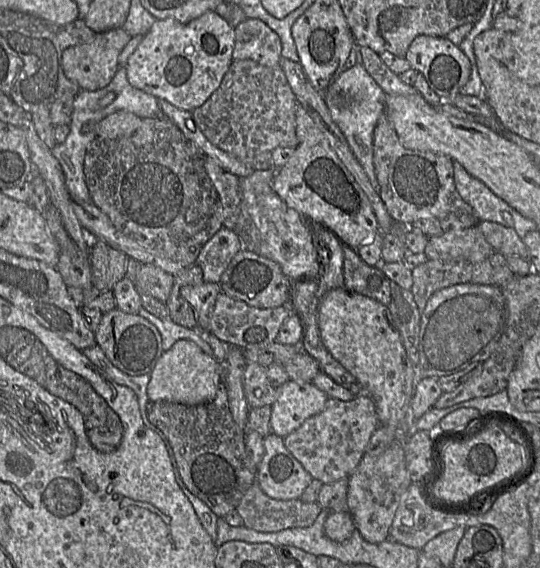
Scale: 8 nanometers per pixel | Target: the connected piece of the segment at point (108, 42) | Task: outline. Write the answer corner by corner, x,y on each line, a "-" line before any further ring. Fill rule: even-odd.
119,27
97,34
91,42
67,48
61,57
65,76
81,90
96,91
105,88
116,74
119,68
118,57
131,38
131,35

